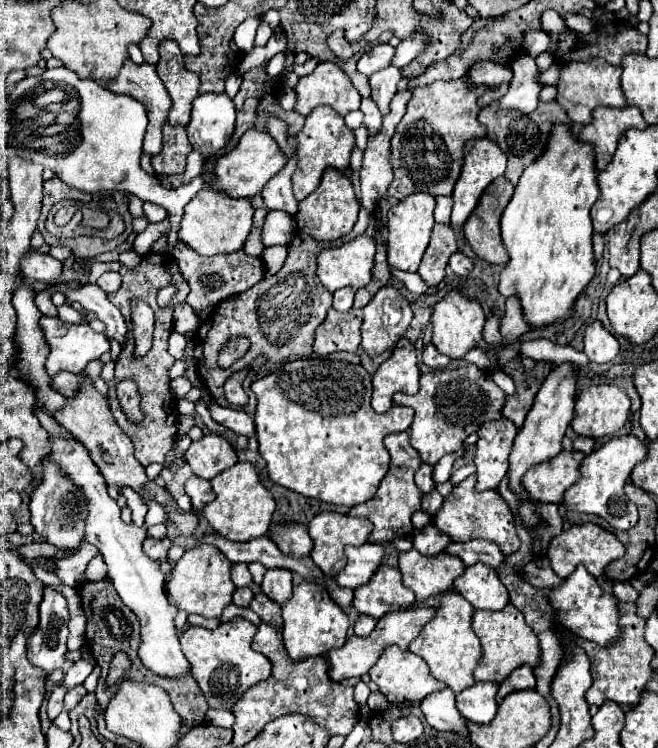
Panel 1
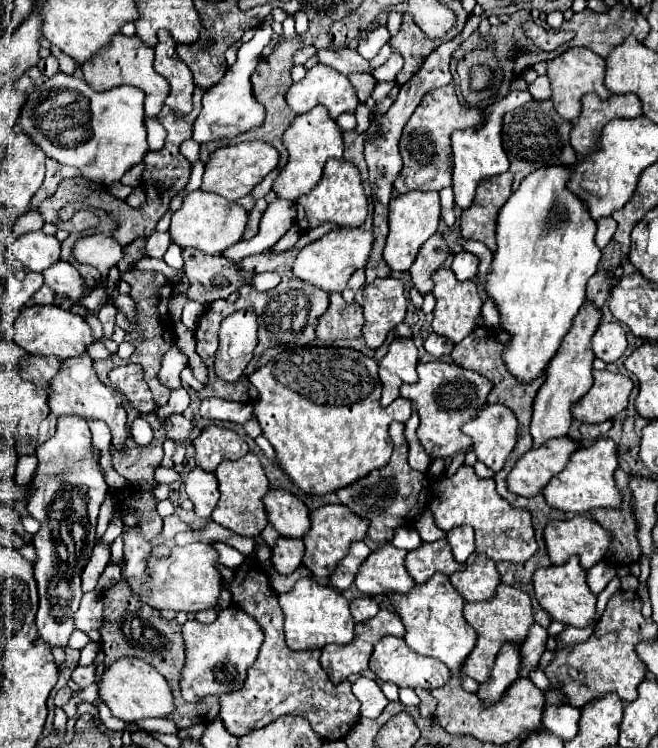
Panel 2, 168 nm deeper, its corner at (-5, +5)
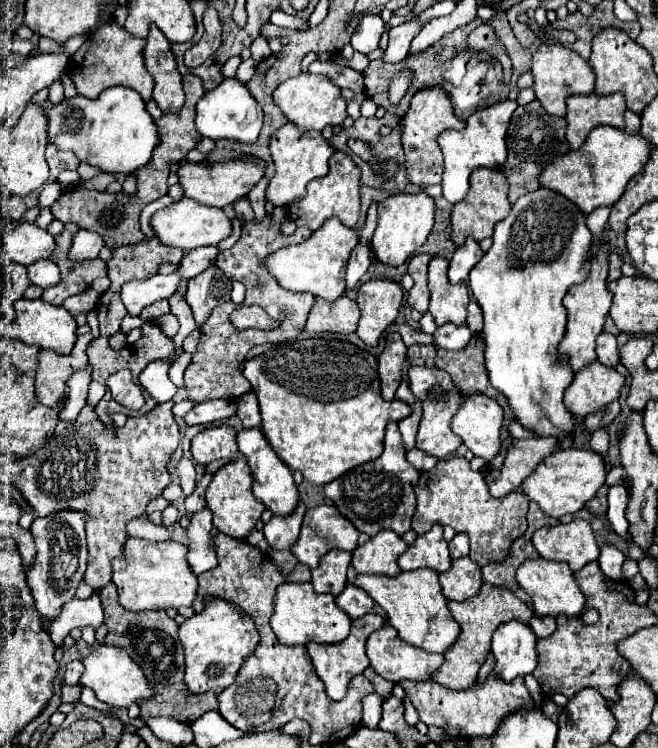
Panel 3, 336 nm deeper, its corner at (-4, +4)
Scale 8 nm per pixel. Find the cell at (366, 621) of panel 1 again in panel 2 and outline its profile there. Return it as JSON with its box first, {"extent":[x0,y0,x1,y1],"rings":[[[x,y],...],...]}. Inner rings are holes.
{"extent":[350,597,378,623],"rings":[[[362,597],[362,599],[354,599],[350,603],[350,611],[352,611],[352,617],[356,623],[362,623],[362,621],[368,621],[372,619],[376,613],[378,613],[378,603],[370,597]]]}

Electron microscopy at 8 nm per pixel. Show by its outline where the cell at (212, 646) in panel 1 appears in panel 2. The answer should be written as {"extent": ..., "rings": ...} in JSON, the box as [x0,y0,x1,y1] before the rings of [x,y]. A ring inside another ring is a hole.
{"extent":[182,609,264,701],"rings":[[[222,609],[218,619],[210,625],[202,625],[196,619],[182,625],[186,643],[186,667],[182,671],[182,697],[186,701],[198,701],[206,695],[226,695],[242,689],[250,665],[258,657],[258,649],[264,641],[260,625],[242,609]]]}

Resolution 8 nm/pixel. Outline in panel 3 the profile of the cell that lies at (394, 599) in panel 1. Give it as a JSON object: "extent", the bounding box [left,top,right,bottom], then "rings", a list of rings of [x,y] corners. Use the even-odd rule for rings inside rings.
{"extent":[353,530,407,576],"rings":[[[381,530],[381,534],[369,538],[353,552],[353,568],[357,574],[387,574],[397,576],[399,554],[407,550],[407,542],[393,534],[393,530]]]}

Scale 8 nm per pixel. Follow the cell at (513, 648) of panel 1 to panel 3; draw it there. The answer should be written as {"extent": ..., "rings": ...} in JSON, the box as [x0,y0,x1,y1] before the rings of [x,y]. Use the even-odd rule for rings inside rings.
{"extent":[433,582,533,690],"rings":[[[487,582],[481,586],[481,590],[473,598],[463,602],[449,602],[447,606],[451,610],[453,620],[461,626],[461,634],[457,636],[457,642],[443,654],[445,662],[441,664],[441,670],[433,674],[433,680],[453,690],[465,690],[467,686],[473,686],[473,682],[477,680],[479,668],[483,666],[485,656],[491,650],[491,636],[501,622],[509,622],[515,618],[527,624],[533,616],[531,608],[523,600],[519,600],[511,590],[497,588]]]}

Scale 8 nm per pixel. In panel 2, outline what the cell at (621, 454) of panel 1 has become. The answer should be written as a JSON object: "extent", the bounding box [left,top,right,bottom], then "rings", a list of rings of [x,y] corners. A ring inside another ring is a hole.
{"extent":[542,439,622,513],"rings":[[[598,439],[590,447],[580,447],[562,473],[558,473],[542,491],[546,501],[566,513],[584,513],[594,507],[618,509],[622,505],[622,493],[616,487],[614,473],[618,469],[618,445],[612,439]]]}

